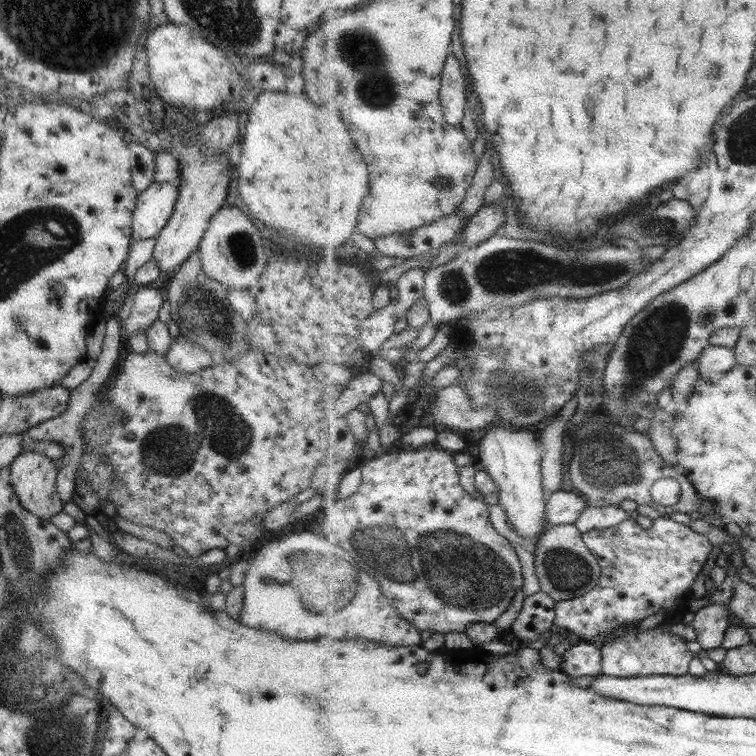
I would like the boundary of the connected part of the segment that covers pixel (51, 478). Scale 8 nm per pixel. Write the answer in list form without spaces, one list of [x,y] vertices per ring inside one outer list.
[[[23,451],[9,466],[11,475],[9,483],[18,495],[22,506],[40,518],[50,520],[52,515],[63,511],[64,502],[57,493],[56,479],[59,468],[57,461],[48,458],[40,452]]]

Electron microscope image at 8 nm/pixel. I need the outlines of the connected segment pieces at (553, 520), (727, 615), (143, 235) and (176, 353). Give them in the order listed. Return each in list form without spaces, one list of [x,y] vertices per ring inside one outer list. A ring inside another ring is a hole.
[[[564,489],[548,496],[546,511],[548,528],[575,524],[588,508],[587,500],[576,490]]]
[[[722,605],[706,606],[698,611],[692,624],[702,650],[722,647],[732,623],[732,612]]]
[[[154,181],[141,192],[133,210],[132,241],[156,239],[173,213],[177,196],[176,184],[169,182]]]
[[[186,333],[173,340],[165,357],[174,370],[188,372],[188,374],[198,373],[198,370],[204,370],[216,362],[212,354],[202,350],[202,346],[192,344]]]

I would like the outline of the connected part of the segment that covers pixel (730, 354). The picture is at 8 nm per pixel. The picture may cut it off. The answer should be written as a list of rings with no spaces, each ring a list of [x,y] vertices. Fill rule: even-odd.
[[[712,345],[703,353],[700,365],[700,380],[714,380],[718,374],[730,373],[739,366],[735,348]]]

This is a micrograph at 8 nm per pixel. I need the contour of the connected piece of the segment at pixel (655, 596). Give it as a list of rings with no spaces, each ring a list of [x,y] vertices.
[[[662,515],[653,520],[650,529],[645,530],[638,524],[638,520],[630,518],[614,528],[583,533],[583,537],[594,554],[598,556],[603,566],[603,575],[599,586],[589,594],[575,600],[558,602],[555,624],[561,630],[570,630],[580,635],[585,641],[594,643],[602,643],[610,635],[630,630],[642,620],[658,614],[660,610],[667,611],[666,622],[690,612],[688,602],[692,600],[692,586],[714,552],[714,544],[710,542],[708,536],[704,536],[704,533],[696,532],[686,524]]]

